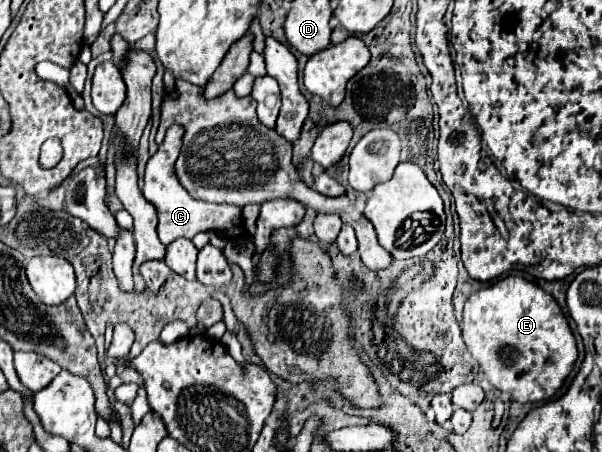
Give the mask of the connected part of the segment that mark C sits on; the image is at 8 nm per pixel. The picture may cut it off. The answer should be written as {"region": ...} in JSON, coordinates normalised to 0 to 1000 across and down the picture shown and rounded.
{"region":[[[284,277],[277,285],[274,312],[264,321],[261,338],[248,347],[244,369],[241,369],[238,436],[261,462],[261,476],[264,476],[264,498],[261,498],[264,533],[271,542],[281,542],[284,533],[291,533],[297,524],[321,529],[334,511],[357,511],[357,515],[367,515],[370,524],[380,524],[380,529],[410,524],[414,515],[410,515],[410,507],[404,498],[404,467],[400,467],[400,458],[390,458],[390,454],[354,454],[354,449],[327,445],[294,400],[287,365],[291,365],[291,356],[297,347],[301,321],[304,321],[304,281]]]}

